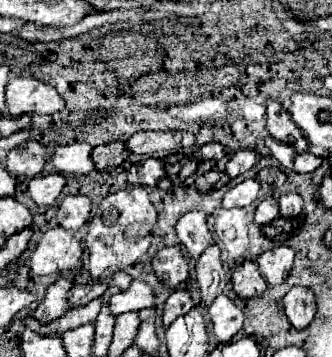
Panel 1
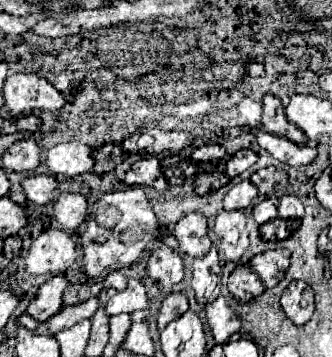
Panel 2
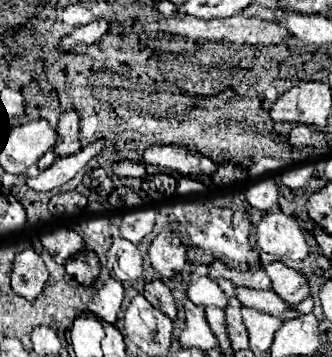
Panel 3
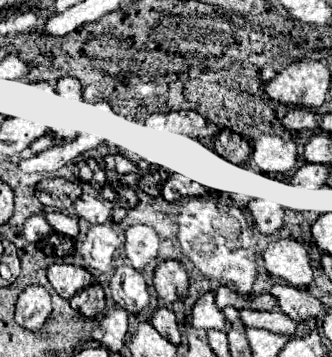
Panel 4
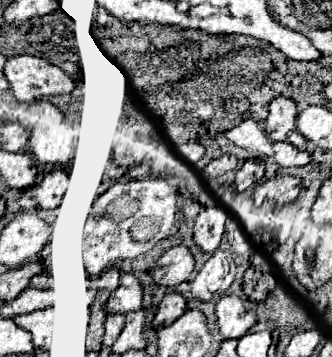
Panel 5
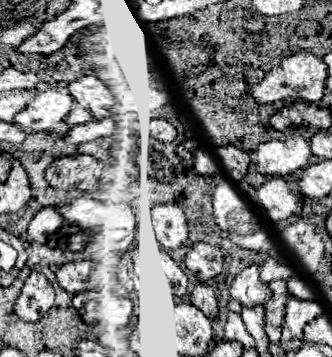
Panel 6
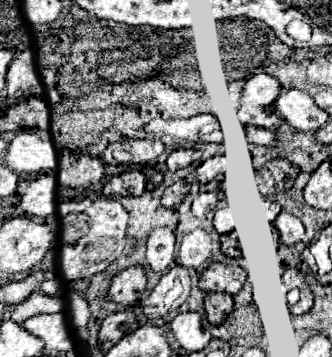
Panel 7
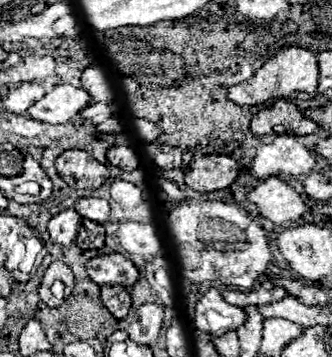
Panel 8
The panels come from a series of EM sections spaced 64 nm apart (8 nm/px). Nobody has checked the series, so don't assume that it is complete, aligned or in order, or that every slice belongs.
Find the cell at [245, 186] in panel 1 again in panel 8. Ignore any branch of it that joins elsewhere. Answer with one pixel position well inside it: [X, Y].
[128, 195]

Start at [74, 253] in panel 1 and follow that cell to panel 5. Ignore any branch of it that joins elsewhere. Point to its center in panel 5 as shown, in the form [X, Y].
[23, 237]

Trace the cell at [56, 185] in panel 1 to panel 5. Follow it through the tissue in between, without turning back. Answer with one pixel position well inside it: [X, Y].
[17, 169]

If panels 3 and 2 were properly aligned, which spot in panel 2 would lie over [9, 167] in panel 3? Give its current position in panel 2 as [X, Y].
[329, 137]

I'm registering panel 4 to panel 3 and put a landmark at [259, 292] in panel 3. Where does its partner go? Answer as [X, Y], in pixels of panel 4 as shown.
[259, 314]

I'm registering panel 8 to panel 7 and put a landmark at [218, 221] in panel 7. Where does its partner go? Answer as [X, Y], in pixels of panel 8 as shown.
[104, 209]

